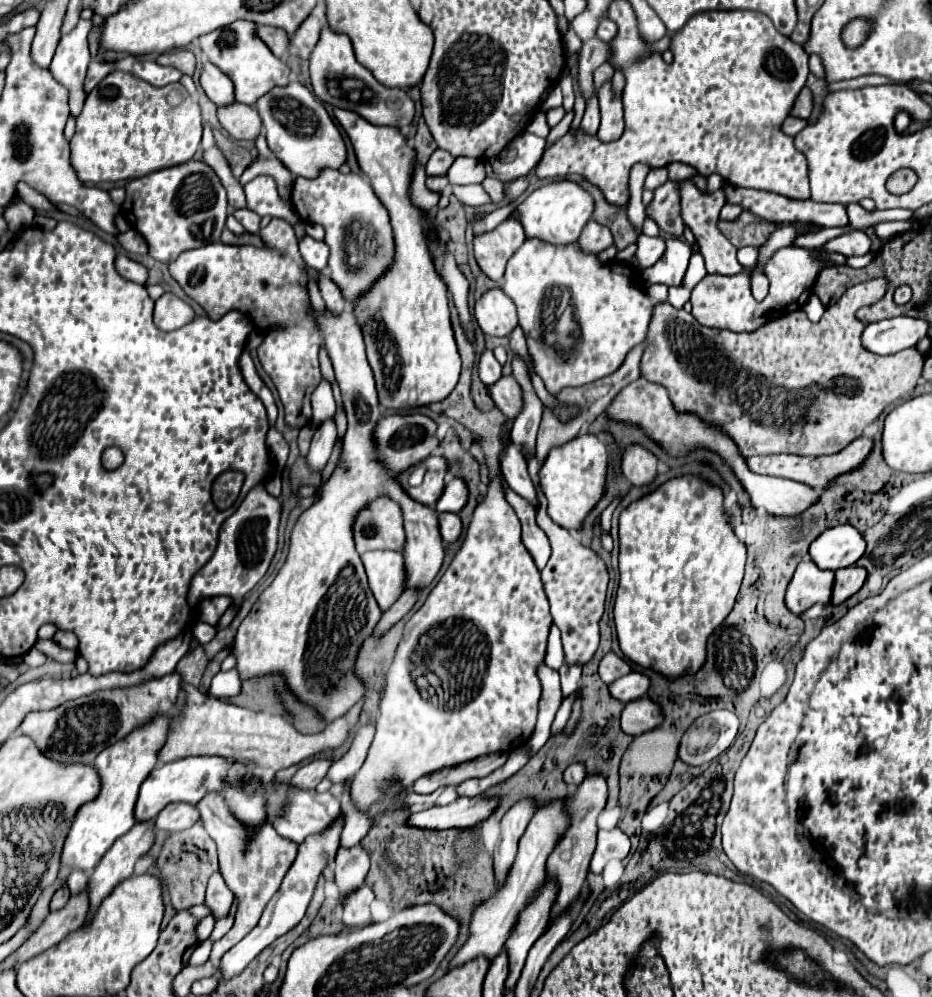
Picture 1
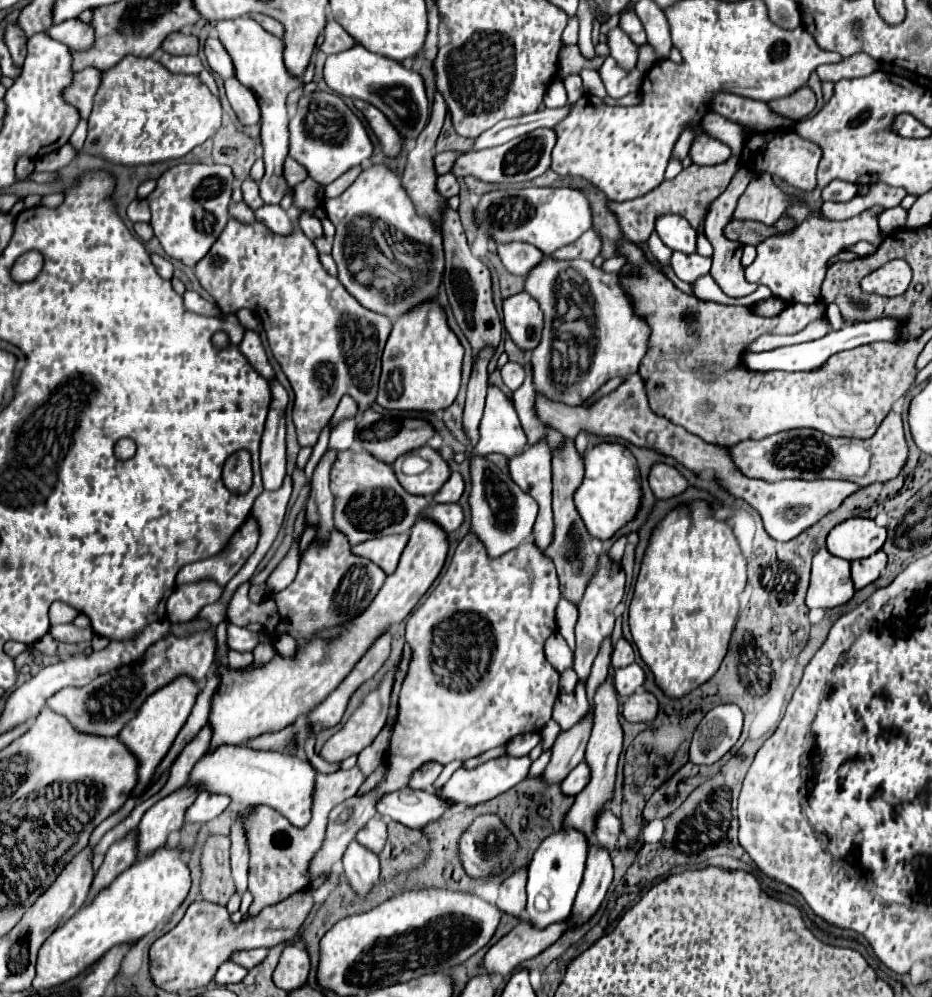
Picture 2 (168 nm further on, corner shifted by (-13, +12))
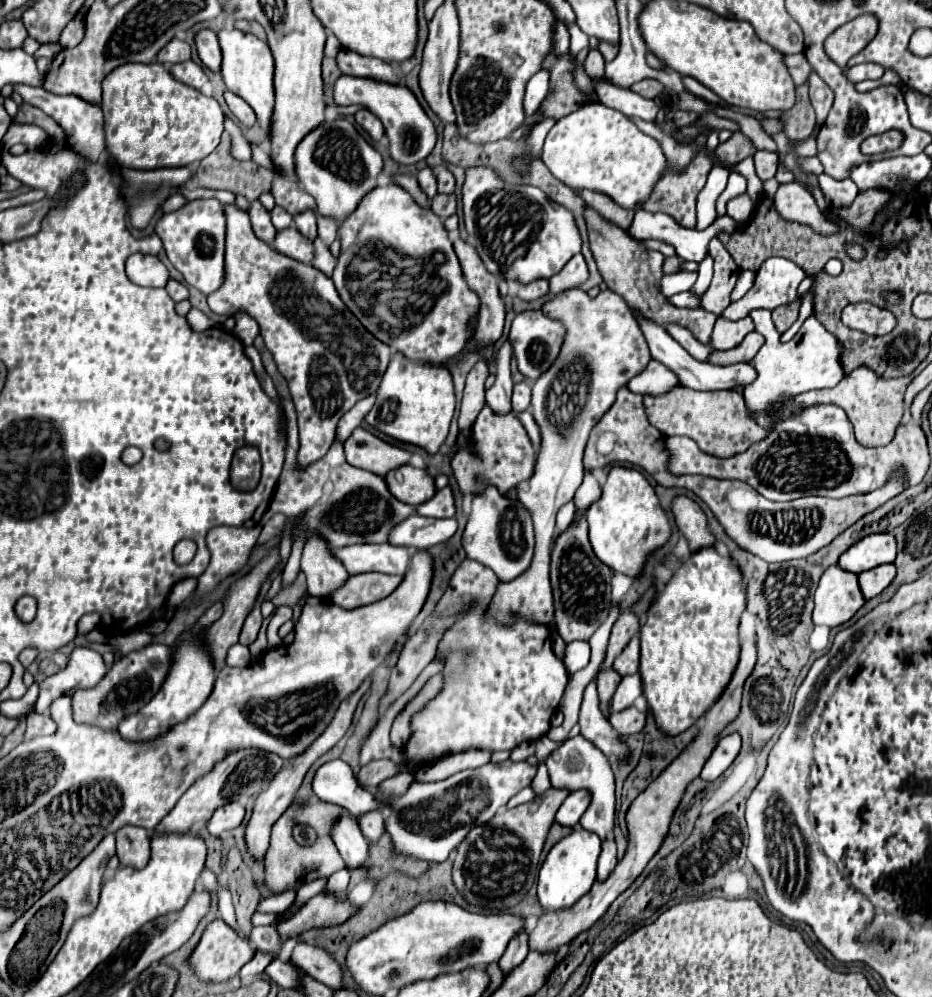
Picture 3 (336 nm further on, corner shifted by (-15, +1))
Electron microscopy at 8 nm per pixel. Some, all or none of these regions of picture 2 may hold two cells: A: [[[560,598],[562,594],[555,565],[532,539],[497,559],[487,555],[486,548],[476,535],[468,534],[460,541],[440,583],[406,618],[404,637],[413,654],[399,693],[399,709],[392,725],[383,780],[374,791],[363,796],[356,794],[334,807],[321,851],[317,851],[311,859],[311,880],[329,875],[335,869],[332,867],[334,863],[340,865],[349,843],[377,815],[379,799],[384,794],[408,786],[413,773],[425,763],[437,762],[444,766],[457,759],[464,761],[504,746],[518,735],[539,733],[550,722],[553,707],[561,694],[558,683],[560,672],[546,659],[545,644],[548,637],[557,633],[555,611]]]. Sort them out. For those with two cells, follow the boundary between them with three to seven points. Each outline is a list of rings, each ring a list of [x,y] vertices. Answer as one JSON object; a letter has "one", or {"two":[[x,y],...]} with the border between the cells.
{"A":"one"}

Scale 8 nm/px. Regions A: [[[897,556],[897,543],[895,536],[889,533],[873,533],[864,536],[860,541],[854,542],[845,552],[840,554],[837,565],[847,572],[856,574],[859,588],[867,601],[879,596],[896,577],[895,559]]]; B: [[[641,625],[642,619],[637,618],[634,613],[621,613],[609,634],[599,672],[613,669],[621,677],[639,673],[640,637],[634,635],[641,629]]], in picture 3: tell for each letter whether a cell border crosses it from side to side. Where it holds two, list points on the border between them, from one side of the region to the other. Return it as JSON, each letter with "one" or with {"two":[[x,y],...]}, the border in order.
{"A":{"two":[[894,563],[882,563],[865,569],[857,575]]},"B":{"two":[[633,635],[613,660],[613,668]]}}

